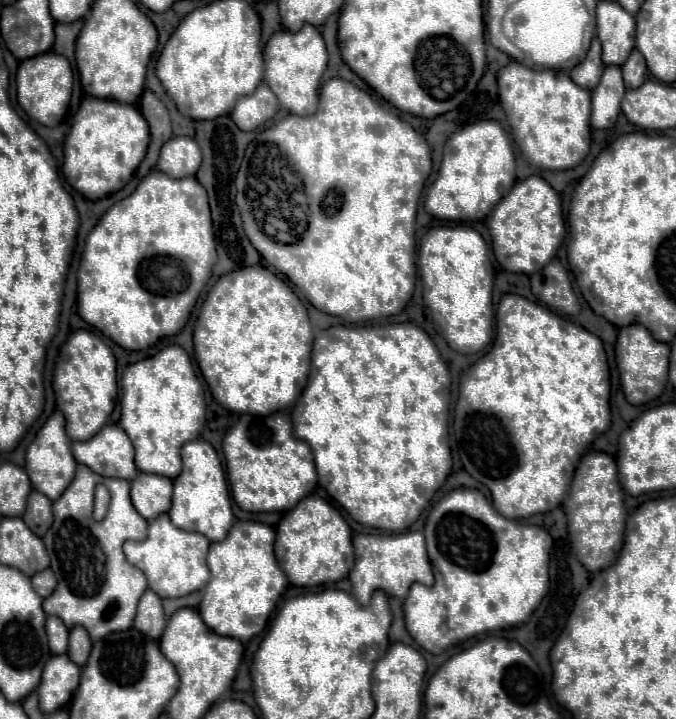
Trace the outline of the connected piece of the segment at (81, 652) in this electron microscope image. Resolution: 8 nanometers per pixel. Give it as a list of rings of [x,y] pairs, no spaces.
[[[82,626],[72,628],[70,630],[70,648],[68,648],[68,656],[72,658],[72,662],[76,662],[78,666],[84,666],[90,650],[92,650],[92,640],[88,638],[88,632]]]

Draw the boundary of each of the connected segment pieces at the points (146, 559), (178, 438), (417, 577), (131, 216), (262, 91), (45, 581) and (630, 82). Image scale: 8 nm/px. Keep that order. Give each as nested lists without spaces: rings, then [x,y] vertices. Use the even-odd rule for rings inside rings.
[[[162,514],[160,518],[156,518],[156,522],[150,522],[146,540],[142,542],[128,540],[124,544],[124,554],[132,566],[140,568],[146,574],[148,586],[156,590],[160,598],[178,598],[178,596],[188,596],[190,592],[202,590],[206,586],[210,578],[206,566],[206,554],[211,543],[214,542],[204,538],[204,534],[176,528],[170,522],[168,514]]]
[[[168,346],[162,352],[158,352],[154,358],[140,360],[136,364],[130,364],[122,374],[122,418],[120,426],[126,430],[126,434],[132,438],[134,450],[136,450],[136,468],[140,472],[160,474],[166,478],[176,478],[180,474],[180,448],[184,442],[196,440],[204,428],[206,422],[206,404],[204,404],[204,390],[200,380],[194,374],[190,356],[182,346]]]
[[[406,531],[396,534],[355,534],[353,546],[356,546],[356,564],[350,570],[348,578],[352,582],[352,596],[362,606],[366,606],[370,602],[370,596],[376,590],[382,590],[388,596],[406,598],[408,586],[412,586],[412,582],[422,582],[426,586],[432,586],[432,582],[434,582],[424,534],[420,531]]]
[[[152,170],[136,190],[116,202],[86,238],[78,268],[78,314],[104,336],[128,350],[146,350],[166,336],[178,334],[204,290],[218,260],[208,196],[196,178],[170,178]]]
[[[262,82],[252,94],[238,100],[238,104],[232,110],[232,120],[236,122],[236,126],[240,126],[240,130],[252,132],[276,114],[274,104],[278,110],[276,96],[272,94],[270,86]]]
[[[48,568],[48,570],[42,570],[40,574],[34,574],[32,576],[32,586],[42,598],[48,598],[48,594],[52,594],[52,590],[56,588],[56,578],[54,578],[52,570]]]
[[[632,50],[628,60],[624,62],[622,76],[624,76],[624,84],[628,88],[636,88],[646,80],[646,62],[638,50]]]

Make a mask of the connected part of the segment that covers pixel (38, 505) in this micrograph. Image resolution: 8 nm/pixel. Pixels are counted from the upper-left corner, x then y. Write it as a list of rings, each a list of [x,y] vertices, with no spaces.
[[[32,490],[32,494],[28,496],[28,508],[22,518],[24,522],[28,522],[28,528],[36,536],[44,536],[46,530],[52,526],[52,500]]]

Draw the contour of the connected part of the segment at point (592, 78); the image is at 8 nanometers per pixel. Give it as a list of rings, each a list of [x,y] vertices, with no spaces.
[[[594,38],[594,40],[592,40],[592,46],[590,46],[590,50],[588,50],[586,60],[584,60],[582,64],[578,64],[578,66],[570,72],[572,80],[574,80],[578,86],[582,86],[582,88],[586,88],[586,90],[596,88],[596,84],[598,84],[598,80],[600,80],[600,74],[604,72],[604,64],[602,64],[600,54],[602,54],[602,46],[600,46],[600,42]]]

